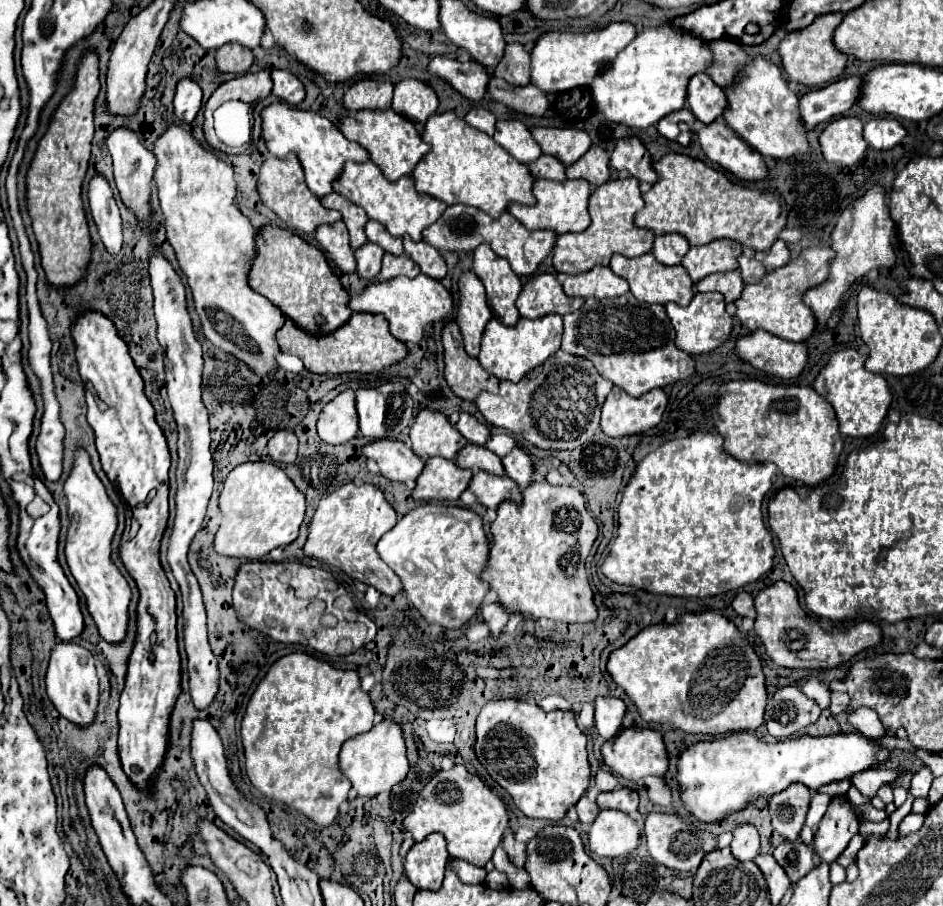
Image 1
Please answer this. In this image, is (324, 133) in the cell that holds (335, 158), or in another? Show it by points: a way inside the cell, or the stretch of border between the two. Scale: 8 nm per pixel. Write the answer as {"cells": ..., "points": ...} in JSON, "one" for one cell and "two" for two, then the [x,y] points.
{"cells":"one","points":[[328,145]]}

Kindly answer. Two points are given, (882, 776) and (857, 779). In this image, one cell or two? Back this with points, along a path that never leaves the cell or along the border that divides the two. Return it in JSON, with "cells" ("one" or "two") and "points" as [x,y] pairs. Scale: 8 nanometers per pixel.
{"cells":"one","points":[[869,777]]}

